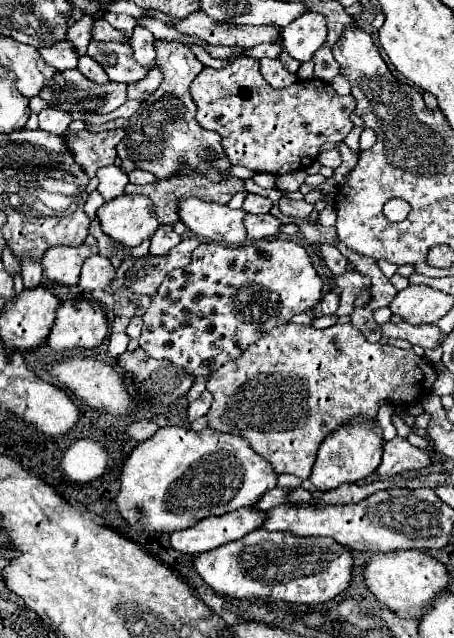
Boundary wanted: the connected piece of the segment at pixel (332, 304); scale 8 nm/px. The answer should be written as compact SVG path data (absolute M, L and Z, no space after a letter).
M328 292L328 294L320 300L320 304L318 304L316 308L312 308L312 312L314 312L314 316L334 314L334 312L338 310L338 302L340 302L340 298L338 298L334 292Z

